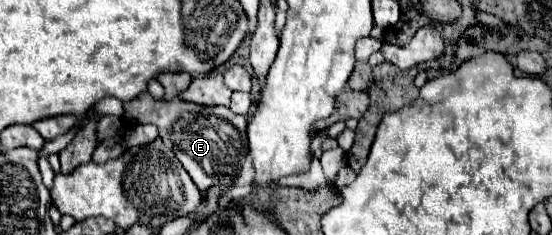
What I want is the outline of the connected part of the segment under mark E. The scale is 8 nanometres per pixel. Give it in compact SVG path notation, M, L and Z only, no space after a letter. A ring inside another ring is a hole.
M162 71L156 79L164 85L164 99L156 101L148 91L144 91L134 101L128 101L124 105L124 119L128 123L156 125L160 137L174 151L200 191L208 191L214 185L232 185L240 175L242 163L246 161L248 153L246 117L232 113L228 107L202 107L178 99L178 91L190 85L192 77L188 73Z

